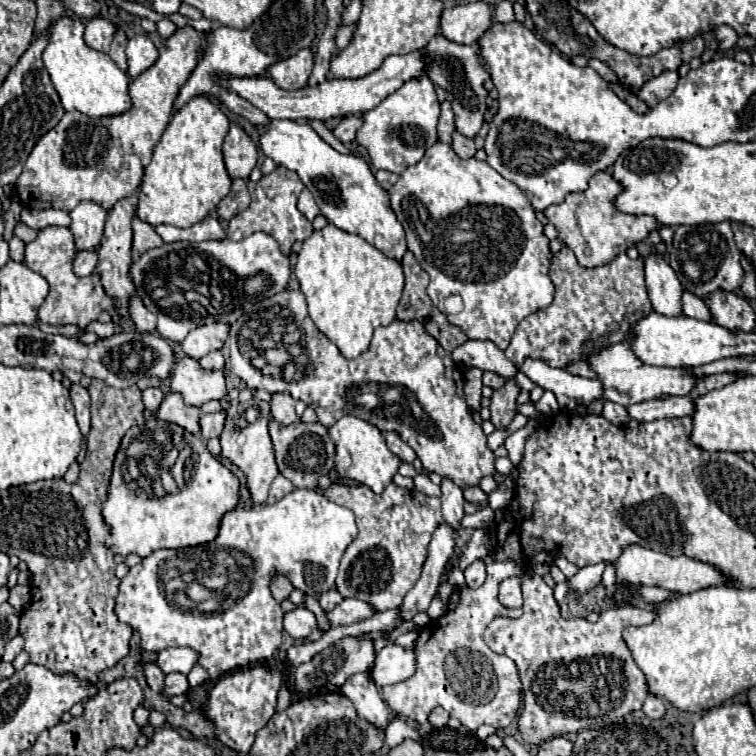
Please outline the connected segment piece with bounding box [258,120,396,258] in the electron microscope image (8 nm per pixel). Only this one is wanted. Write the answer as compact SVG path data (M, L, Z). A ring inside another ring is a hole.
M272 120L270 126L258 128L260 132L260 146L262 152L272 158L278 166L284 166L288 170L294 170L298 178L304 182L304 186L314 194L316 204L320 206L320 212L326 216L328 222L338 226L344 232L358 234L378 250L382 250L386 256L394 258L394 212L388 202L388 192L378 186L374 180L374 174L368 166L368 162L362 156L356 154L340 154L330 144L326 144L308 124L298 124L294 120Z

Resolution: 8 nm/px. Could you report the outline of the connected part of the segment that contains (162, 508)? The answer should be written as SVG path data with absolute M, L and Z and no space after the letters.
M138 426L126 432L120 444L122 448L118 450L114 460L110 492L102 510L104 520L112 528L106 544L114 548L116 554L128 556L134 552L146 558L160 548L188 548L188 546L200 546L212 542L218 536L222 516L238 506L238 498L240 498L238 478L224 464L220 464L218 458L214 458L208 452L206 444L199 435L185 431L184 439L192 450L190 480L178 494L156 496L150 478L146 478L146 470L134 468L134 472L130 472L128 468L126 446L130 446L132 440L138 440L142 436L140 432L142 430Z

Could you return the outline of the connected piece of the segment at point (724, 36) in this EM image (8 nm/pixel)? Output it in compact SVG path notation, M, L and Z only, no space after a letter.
M718 26L714 30L716 34L716 40L718 40L718 46L720 50L730 50L736 46L736 40L738 40L738 34L730 28L730 26Z

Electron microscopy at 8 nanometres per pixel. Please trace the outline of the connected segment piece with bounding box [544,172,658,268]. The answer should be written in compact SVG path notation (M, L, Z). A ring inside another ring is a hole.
M596 172L588 184L588 190L570 194L562 204L550 206L544 214L546 218L556 226L560 232L560 240L574 250L578 264L584 268L594 268L594 266L604 266L612 262L618 254L626 252L628 248L636 246L642 242L650 232L658 230L656 218L650 216L630 216L620 212L614 206L614 200L618 194L624 192L624 186L616 182L610 172Z

